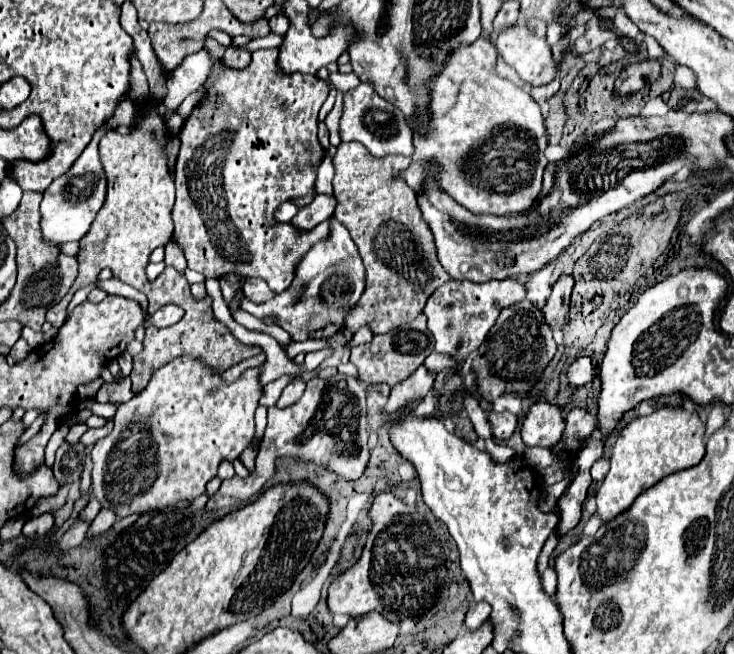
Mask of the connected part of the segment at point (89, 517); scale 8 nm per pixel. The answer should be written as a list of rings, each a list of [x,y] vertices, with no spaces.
[[[92,497],[87,504],[86,508],[80,513],[80,518],[84,521],[92,521],[101,509],[100,503],[94,497]]]

